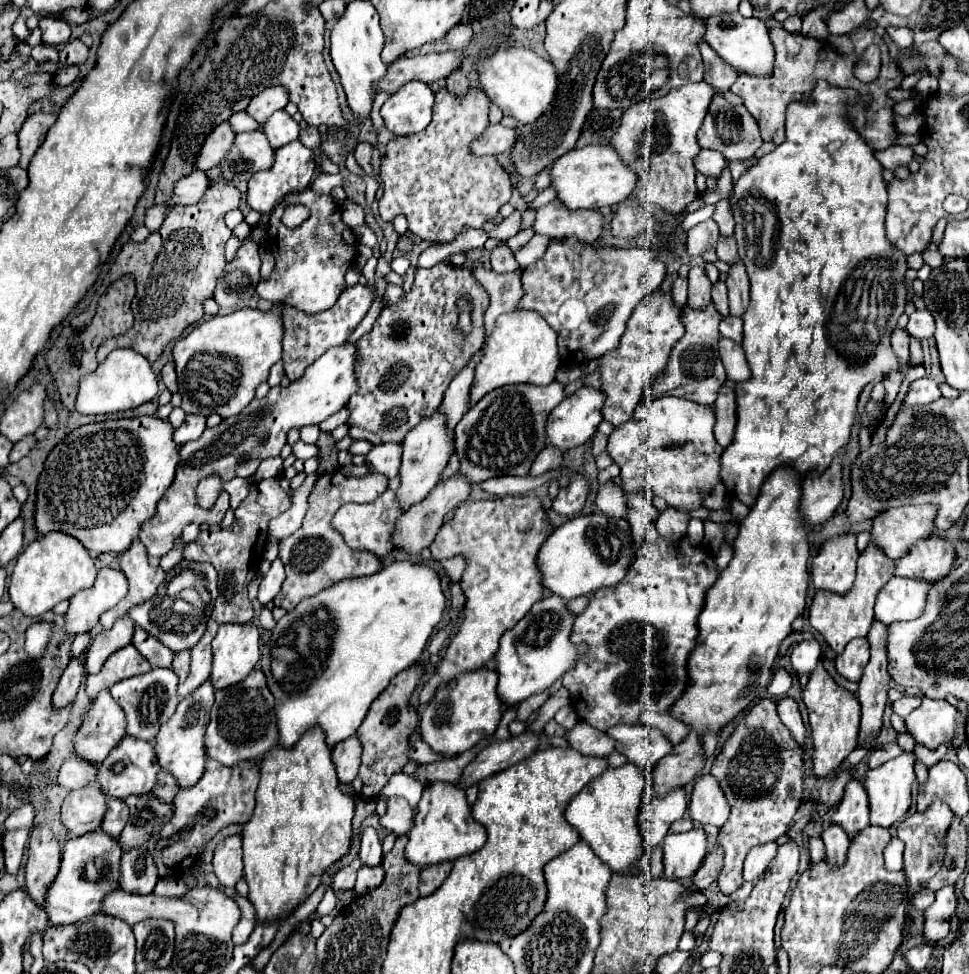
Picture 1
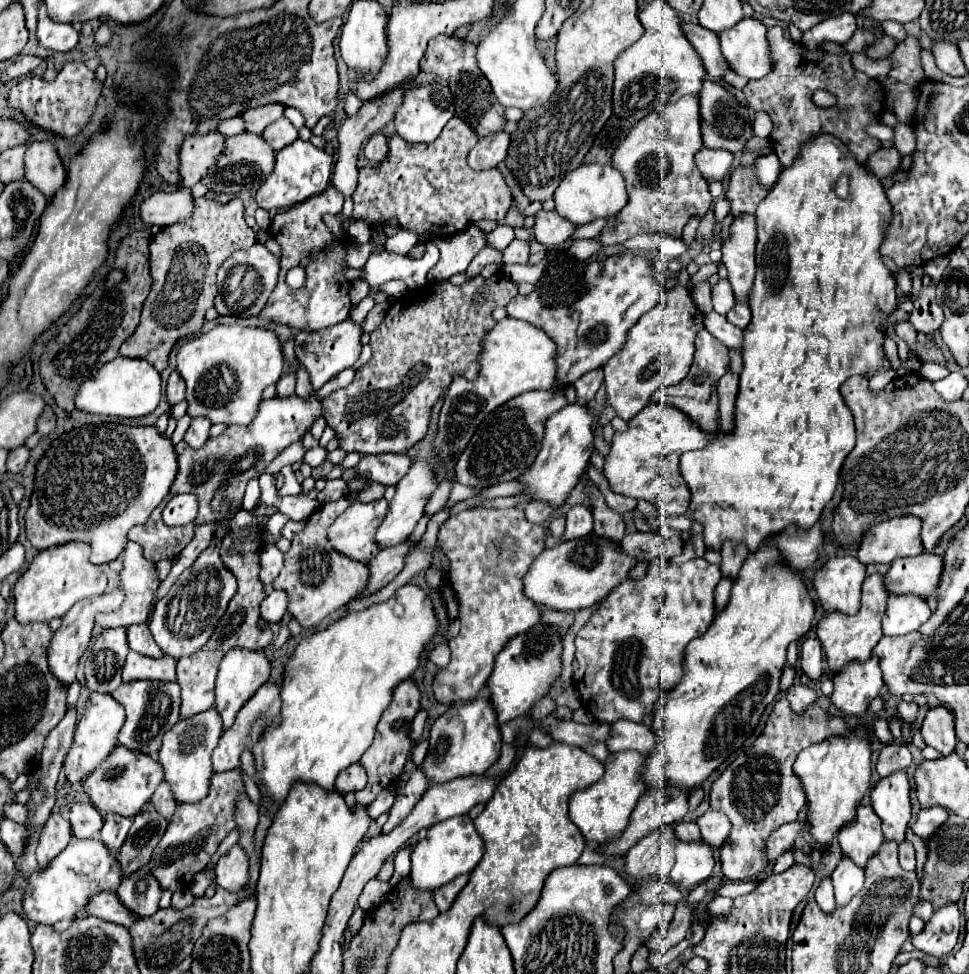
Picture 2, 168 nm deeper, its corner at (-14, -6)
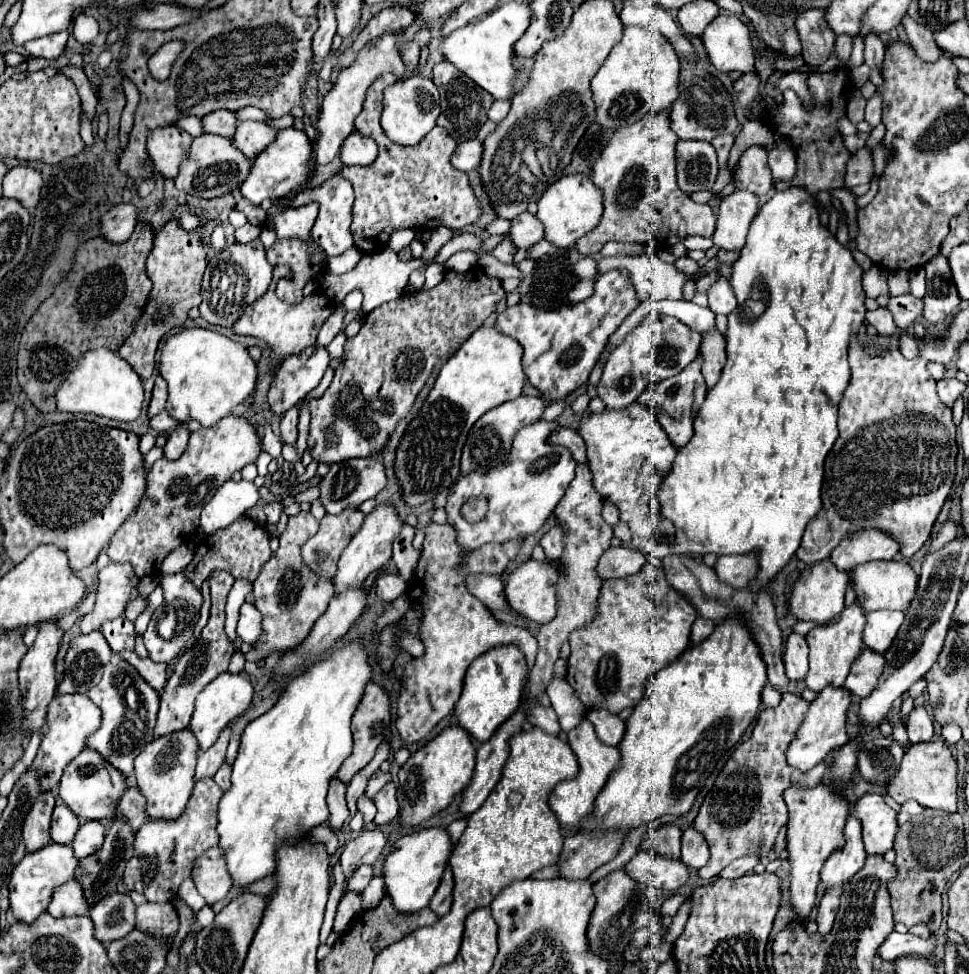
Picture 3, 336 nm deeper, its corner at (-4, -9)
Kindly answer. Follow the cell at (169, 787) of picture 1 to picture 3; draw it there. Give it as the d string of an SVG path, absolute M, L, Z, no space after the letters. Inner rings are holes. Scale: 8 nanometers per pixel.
M130 787L124 797L120 799L120 811L122 815L130 821L132 829L138 831L144 823L148 823L148 815L146 815L146 797L140 793L138 787Z

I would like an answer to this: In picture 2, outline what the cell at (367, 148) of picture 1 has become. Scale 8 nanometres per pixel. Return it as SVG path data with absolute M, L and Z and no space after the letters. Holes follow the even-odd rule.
M382 132L370 136L370 140L364 144L362 152L364 152L364 156L366 156L370 162L380 164L380 162L386 158L386 154L388 154L388 140L386 140L386 136L384 136Z

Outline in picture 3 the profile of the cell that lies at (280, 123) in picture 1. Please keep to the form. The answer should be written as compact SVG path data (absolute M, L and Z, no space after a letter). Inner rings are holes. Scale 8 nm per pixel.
M240 121L240 127L236 129L236 135L234 135L234 143L236 147L240 147L240 151L244 151L244 155L248 155L250 159L256 159L260 151L264 151L270 143L276 141L278 133L280 129L274 129L266 123Z

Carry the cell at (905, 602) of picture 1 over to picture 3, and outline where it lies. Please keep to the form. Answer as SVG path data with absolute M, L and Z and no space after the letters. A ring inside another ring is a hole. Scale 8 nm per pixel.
M872 611L866 615L868 623L864 629L864 645L874 651L886 651L896 637L902 621L904 611Z

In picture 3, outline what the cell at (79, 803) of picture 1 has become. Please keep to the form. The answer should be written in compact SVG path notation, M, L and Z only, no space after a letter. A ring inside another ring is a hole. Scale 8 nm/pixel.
M56 801L54 815L52 815L52 829L50 829L52 841L70 845L74 841L78 829L80 829L78 817L68 807L64 807L64 803L58 805L58 801Z

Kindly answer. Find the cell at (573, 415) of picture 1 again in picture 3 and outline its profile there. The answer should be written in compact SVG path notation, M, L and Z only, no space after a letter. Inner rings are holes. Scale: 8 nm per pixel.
M536 421L522 427L512 443L512 451L506 463L498 465L486 475L472 473L470 477L458 477L448 497L448 523L454 525L458 533L458 543L466 549L480 547L484 543L504 543L520 535L536 533L544 521L554 513L558 501L562 499L566 487L574 479L576 461L564 445L552 445L548 439L560 425L556 421ZM482 497L488 501L488 511L482 521L466 521L462 517L462 505L472 499Z

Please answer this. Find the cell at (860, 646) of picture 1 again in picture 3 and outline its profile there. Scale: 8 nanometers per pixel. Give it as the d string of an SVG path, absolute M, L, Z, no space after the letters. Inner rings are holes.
M826 687L822 693L818 693L818 697L810 703L808 715L800 727L800 733L796 735L796 739L790 743L788 749L788 763L792 767L798 767L800 771L808 771L814 765L818 765L820 761L826 759L826 755L832 749L838 749L840 745L844 745L850 737L846 733L846 715L848 709L852 705L852 695L848 689L844 687Z

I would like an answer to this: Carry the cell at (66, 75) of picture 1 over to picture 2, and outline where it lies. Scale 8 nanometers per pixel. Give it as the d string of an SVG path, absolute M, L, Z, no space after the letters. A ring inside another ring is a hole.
M68 62L58 72L58 78L54 82L46 82L38 76L20 80L8 96L8 106L24 116L28 124L40 126L42 130L48 130L56 136L62 136L66 140L72 140L78 132L84 130L84 126L90 122L90 116L96 108L96 100L100 96L100 84L94 80L94 72L86 68L82 62Z

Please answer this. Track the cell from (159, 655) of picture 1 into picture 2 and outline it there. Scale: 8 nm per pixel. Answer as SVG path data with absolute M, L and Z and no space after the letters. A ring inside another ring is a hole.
M146 624L128 626L128 628L126 628L126 636L128 636L130 650L140 652L140 654L146 654L146 656L152 656L152 658L164 656L162 650L154 644L154 638L150 636L150 630L148 630Z

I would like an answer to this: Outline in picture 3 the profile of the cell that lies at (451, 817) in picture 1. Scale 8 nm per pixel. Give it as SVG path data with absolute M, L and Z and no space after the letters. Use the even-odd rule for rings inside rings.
M430 827L400 837L384 861L386 895L392 897L398 911L420 911L428 907L430 897L436 893L444 867L448 867L454 853L454 841L444 827Z

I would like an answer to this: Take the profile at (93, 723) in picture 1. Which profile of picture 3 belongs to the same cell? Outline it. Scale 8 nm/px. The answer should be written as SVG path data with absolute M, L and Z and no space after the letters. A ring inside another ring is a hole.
M60 693L56 695L52 707L48 709L48 719L46 719L48 731L32 763L32 767L36 767L40 775L40 785L44 791L52 791L58 787L66 765L86 749L88 737L94 735L100 727L100 719L102 719L100 707L96 707L86 695L60 695Z

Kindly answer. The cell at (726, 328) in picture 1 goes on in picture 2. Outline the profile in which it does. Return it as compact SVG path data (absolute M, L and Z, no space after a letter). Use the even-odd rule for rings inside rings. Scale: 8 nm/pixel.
M736 302L736 306L726 314L726 318L732 322L732 324L736 324L738 328L746 328L748 326L748 322L750 322L750 308L748 308L748 304L742 304L742 302Z

